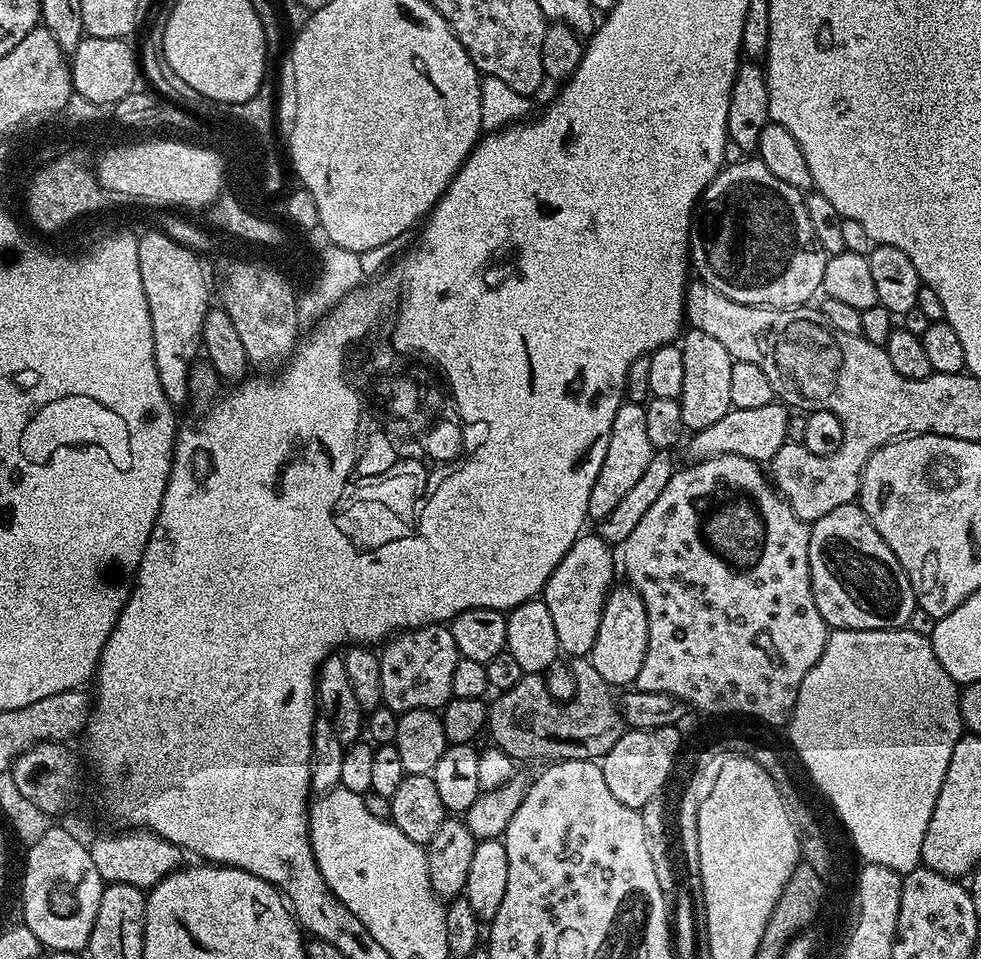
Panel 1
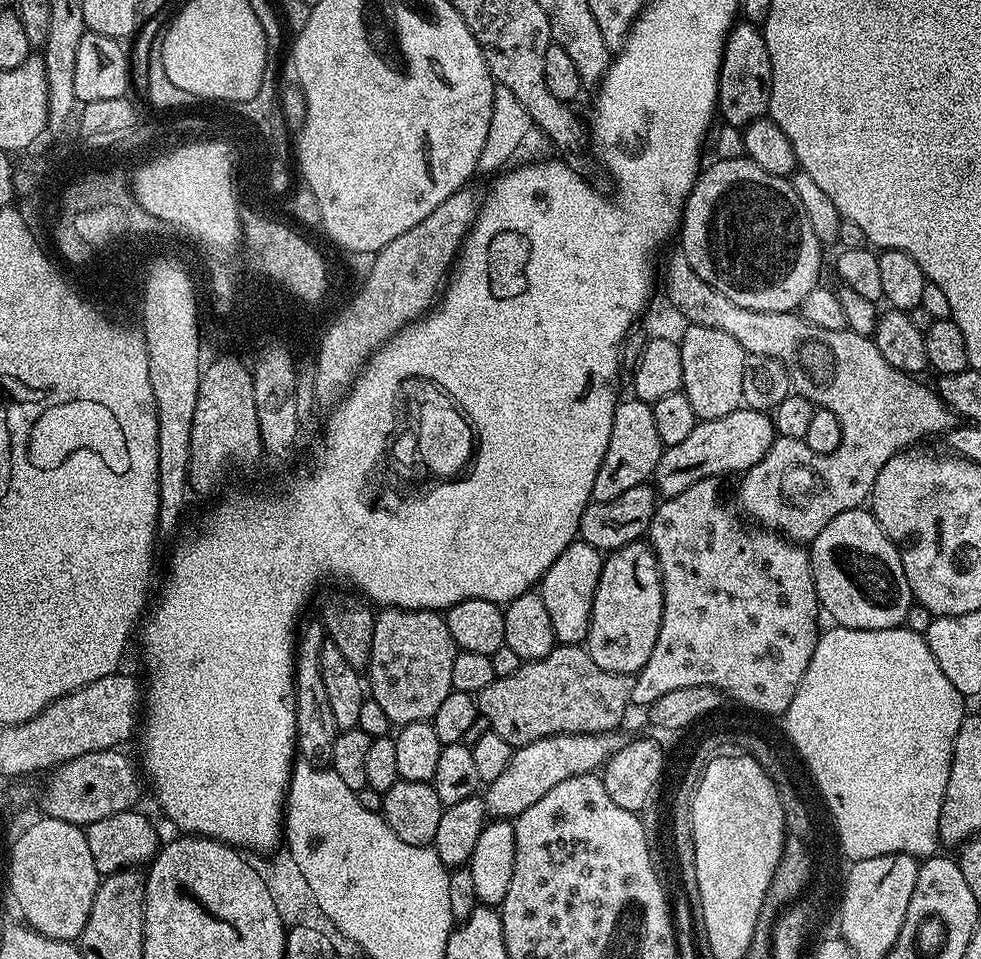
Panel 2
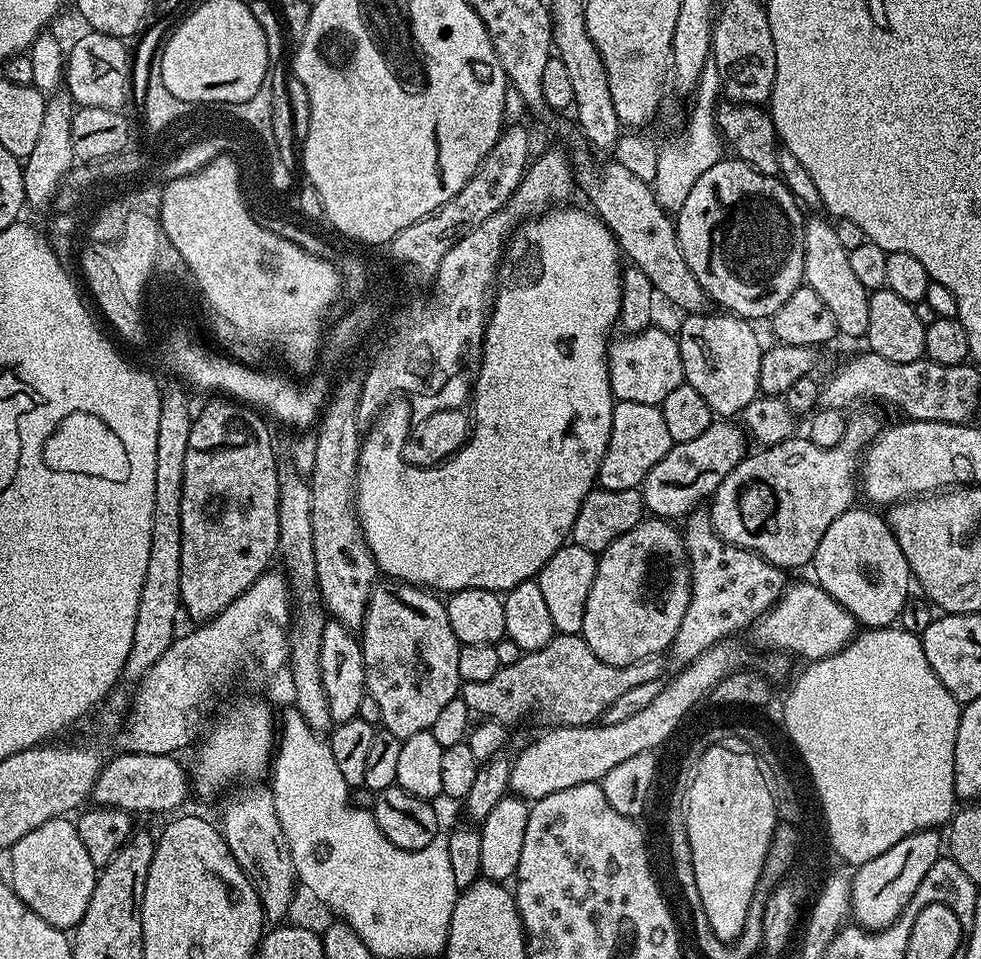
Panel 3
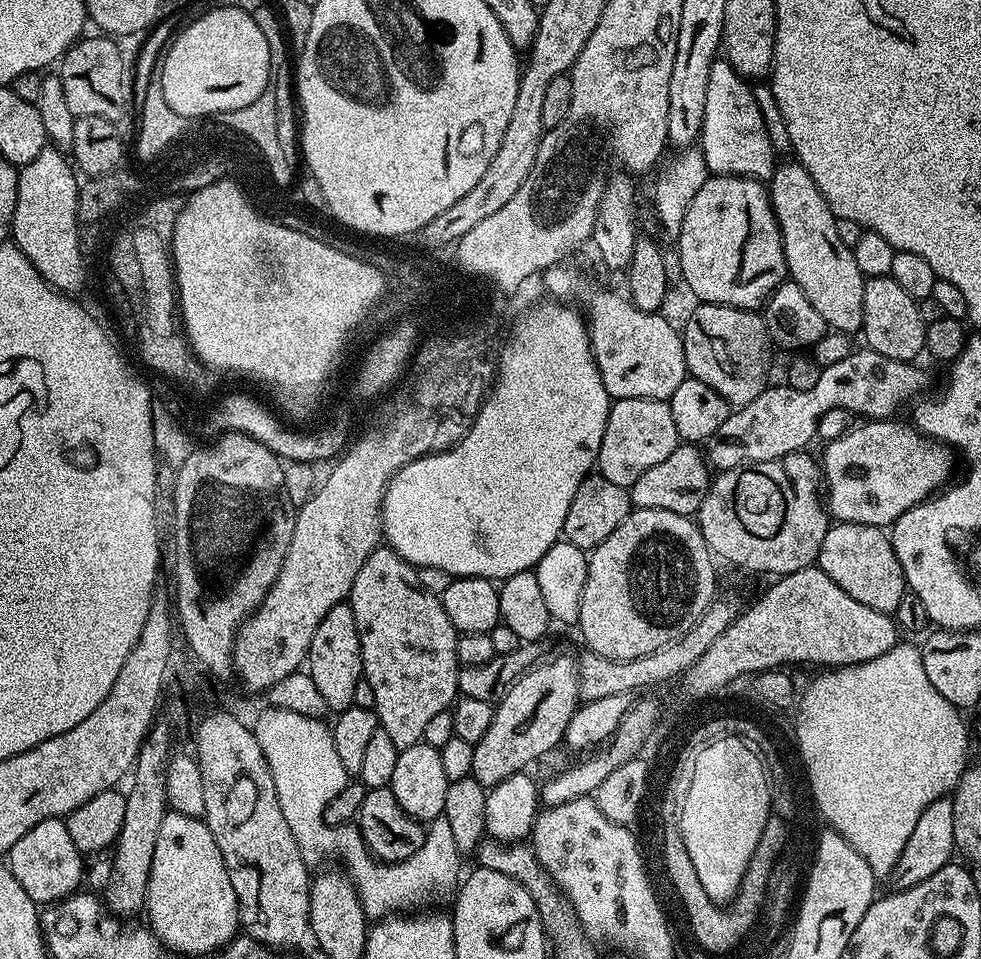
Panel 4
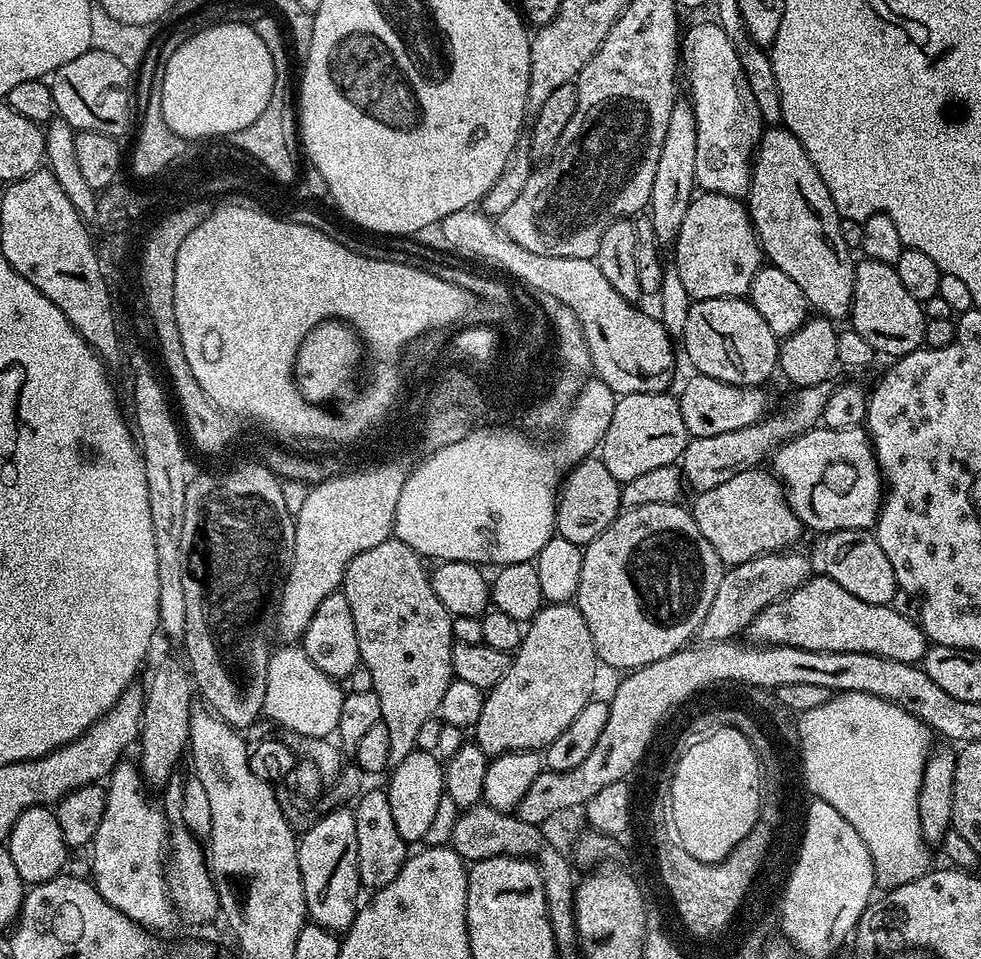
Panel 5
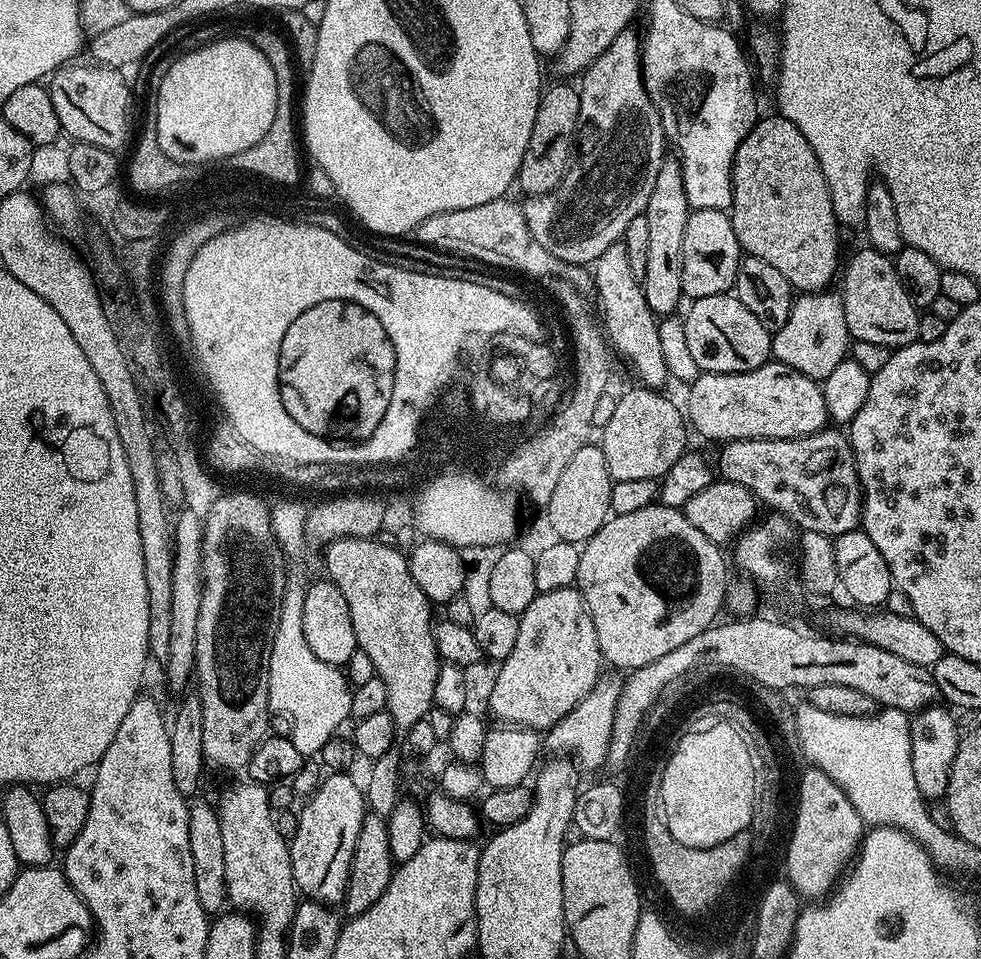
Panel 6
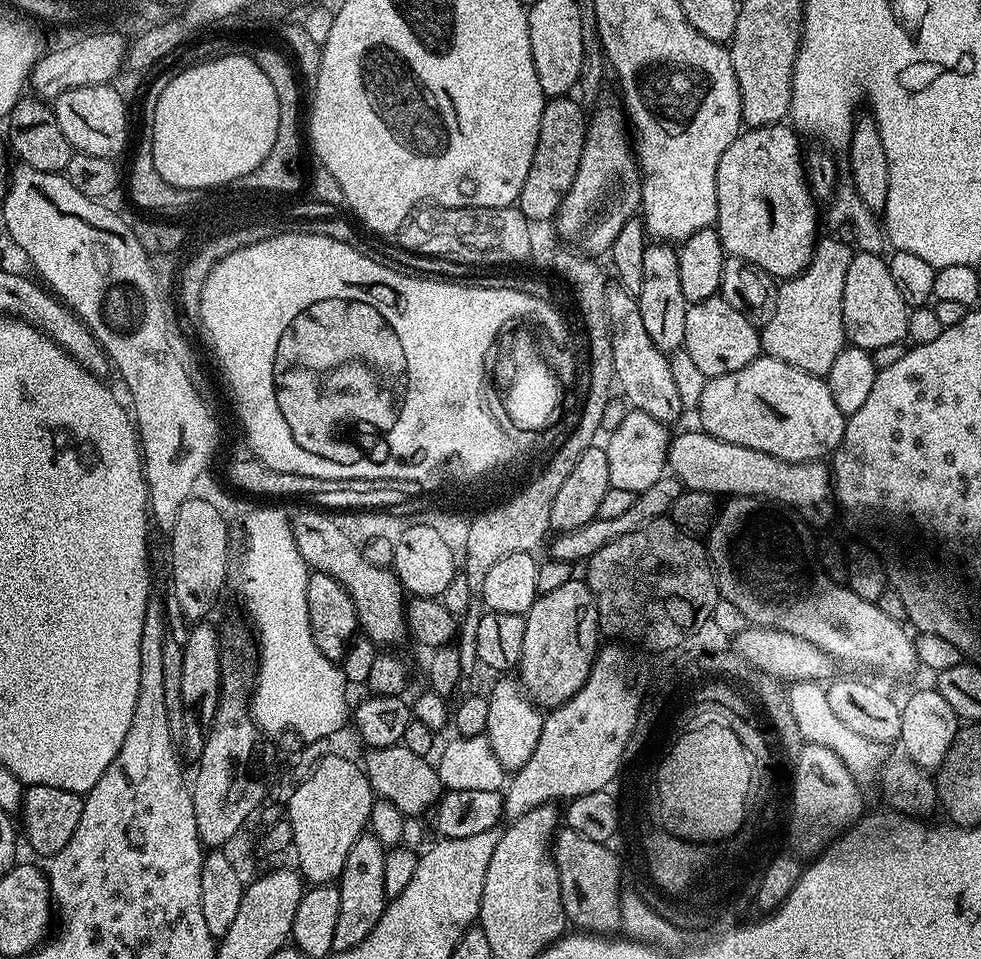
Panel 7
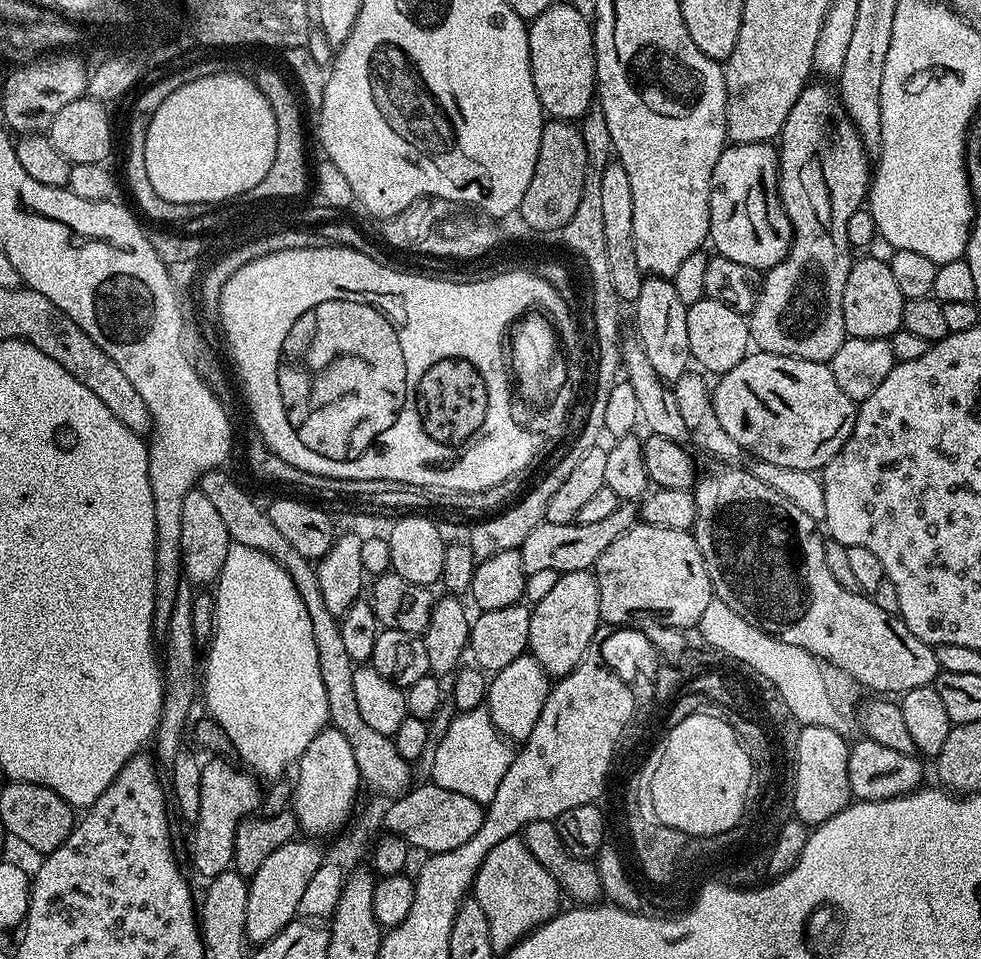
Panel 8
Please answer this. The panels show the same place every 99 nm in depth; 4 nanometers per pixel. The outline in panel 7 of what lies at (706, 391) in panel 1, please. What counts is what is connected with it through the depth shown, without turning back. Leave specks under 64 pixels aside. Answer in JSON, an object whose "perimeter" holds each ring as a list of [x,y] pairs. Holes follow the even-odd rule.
{"perimeter":[[[718,294],[697,304],[689,304],[683,349],[708,378],[742,370],[742,366],[755,360],[762,352],[757,325],[734,310],[734,306],[730,306],[730,302],[726,302]]]}

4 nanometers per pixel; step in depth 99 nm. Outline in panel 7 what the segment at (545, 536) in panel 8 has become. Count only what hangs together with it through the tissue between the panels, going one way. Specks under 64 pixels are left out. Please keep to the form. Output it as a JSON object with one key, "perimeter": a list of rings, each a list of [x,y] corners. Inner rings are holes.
{"perimeter":[[[666,474],[662,478],[658,478],[658,482],[654,482],[654,486],[635,493],[629,508],[623,511],[618,518],[597,518],[586,526],[578,526],[578,530],[553,535],[551,537],[551,540],[553,539],[552,552],[550,552],[551,559],[567,560],[569,562],[587,561],[598,550],[602,550],[602,546],[612,542],[614,538],[621,537],[622,534],[628,534],[635,528],[641,528],[642,525],[649,524],[651,520],[667,517],[674,502],[680,497],[681,491],[682,485],[678,477]]]}

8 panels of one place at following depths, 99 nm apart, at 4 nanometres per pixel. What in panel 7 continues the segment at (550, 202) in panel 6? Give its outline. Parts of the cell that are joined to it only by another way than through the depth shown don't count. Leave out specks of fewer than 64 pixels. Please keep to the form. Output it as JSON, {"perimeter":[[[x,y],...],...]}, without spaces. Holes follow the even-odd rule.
{"perimeter":[[[604,104],[588,120],[578,174],[562,198],[554,217],[556,232],[565,245],[585,254],[607,253],[618,230],[637,215],[640,208],[640,165],[636,163],[626,116],[619,107]]]}

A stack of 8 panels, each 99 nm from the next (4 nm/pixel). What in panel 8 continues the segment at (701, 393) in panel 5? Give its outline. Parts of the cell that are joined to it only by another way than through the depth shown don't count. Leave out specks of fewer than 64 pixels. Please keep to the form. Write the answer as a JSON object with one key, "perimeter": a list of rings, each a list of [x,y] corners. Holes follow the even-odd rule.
{"perimeter":[[[759,350],[749,351],[734,370],[723,373],[711,389],[711,411],[726,434],[730,434],[738,446],[750,456],[777,466],[815,473],[822,470],[842,450],[850,438],[856,421],[857,401],[846,398],[828,364],[810,362],[793,356],[779,356]]]}

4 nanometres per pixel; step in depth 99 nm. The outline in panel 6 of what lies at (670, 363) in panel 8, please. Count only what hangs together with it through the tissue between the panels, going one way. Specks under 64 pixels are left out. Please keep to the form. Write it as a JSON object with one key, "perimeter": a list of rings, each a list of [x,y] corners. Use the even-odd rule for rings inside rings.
{"perimeter":[[[665,158],[658,170],[658,178],[654,181],[654,190],[650,190],[650,202],[646,202],[642,213],[646,218],[649,237],[648,253],[646,254],[646,274],[642,277],[644,297],[650,306],[650,310],[655,312],[657,317],[660,318],[673,315],[684,296],[684,291],[682,290],[682,234],[686,234],[689,211],[686,186],[682,178],[679,159]]]}

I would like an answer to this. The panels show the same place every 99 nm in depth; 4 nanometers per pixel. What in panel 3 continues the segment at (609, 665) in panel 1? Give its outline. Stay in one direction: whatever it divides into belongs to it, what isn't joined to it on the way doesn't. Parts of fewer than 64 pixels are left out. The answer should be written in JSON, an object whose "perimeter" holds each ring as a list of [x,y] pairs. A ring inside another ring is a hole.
{"perimeter":[[[646,518],[634,530],[626,530],[622,538],[610,542],[606,550],[599,553],[594,574],[594,586],[590,586],[590,598],[586,598],[586,618],[584,619],[584,640],[602,658],[602,662],[610,662],[610,666],[630,666],[630,662],[638,662],[642,658],[660,656],[671,649],[672,642],[678,632],[678,626],[682,626],[682,618],[686,614],[686,606],[692,597],[692,570],[688,567],[688,551],[684,549],[684,537],[679,531],[676,532],[671,523],[663,518]]]}

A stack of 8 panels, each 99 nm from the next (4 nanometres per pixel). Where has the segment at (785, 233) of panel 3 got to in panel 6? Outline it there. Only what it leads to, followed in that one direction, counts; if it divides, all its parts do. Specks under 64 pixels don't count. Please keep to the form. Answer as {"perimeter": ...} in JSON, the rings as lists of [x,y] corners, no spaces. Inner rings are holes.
{"perimeter":[[[689,211],[686,234],[682,234],[682,290],[689,301],[731,293],[741,259],[742,249],[728,212]]]}

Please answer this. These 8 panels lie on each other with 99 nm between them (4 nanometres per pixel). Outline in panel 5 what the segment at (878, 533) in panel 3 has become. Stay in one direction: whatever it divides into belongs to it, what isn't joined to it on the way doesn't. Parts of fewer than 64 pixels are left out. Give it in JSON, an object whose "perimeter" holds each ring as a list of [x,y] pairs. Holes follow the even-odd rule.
{"perimeter":[[[842,530],[829,532],[824,540],[824,568],[823,571],[842,590],[850,590],[854,598],[862,598],[862,602],[871,604],[891,605],[898,585],[894,578],[894,566],[890,566],[890,558],[878,546],[875,535],[868,530]]]}

